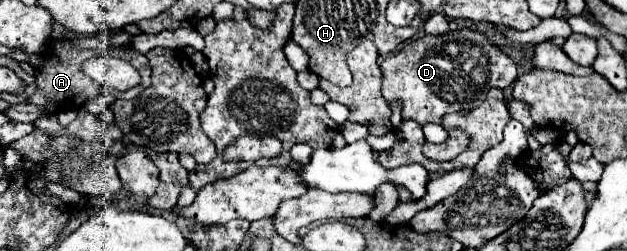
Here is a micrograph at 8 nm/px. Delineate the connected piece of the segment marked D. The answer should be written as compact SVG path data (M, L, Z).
M455 28L443 36L411 40L385 58L381 70L385 100L401 100L403 118L419 124L441 124L445 114L475 108L491 88L507 90L517 80L515 60L471 28Z

